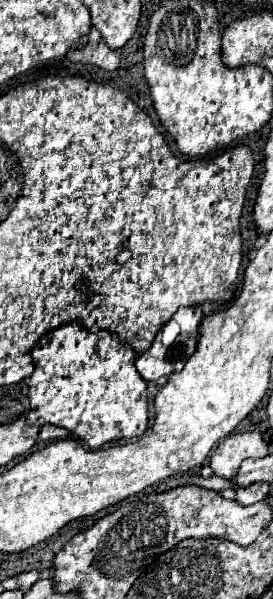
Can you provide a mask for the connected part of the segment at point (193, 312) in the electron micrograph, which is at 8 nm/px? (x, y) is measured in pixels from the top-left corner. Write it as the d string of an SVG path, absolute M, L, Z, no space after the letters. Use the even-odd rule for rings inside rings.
M190 306L190 308L180 308L174 318L178 318L178 324L182 328L190 328L190 352L196 348L198 340L198 326L202 322L202 308L200 306Z

